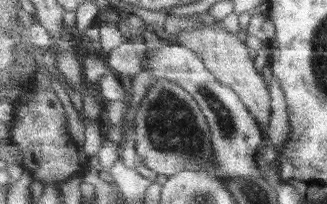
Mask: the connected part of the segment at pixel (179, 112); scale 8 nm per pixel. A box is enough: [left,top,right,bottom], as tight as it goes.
[136,79,216,178]

